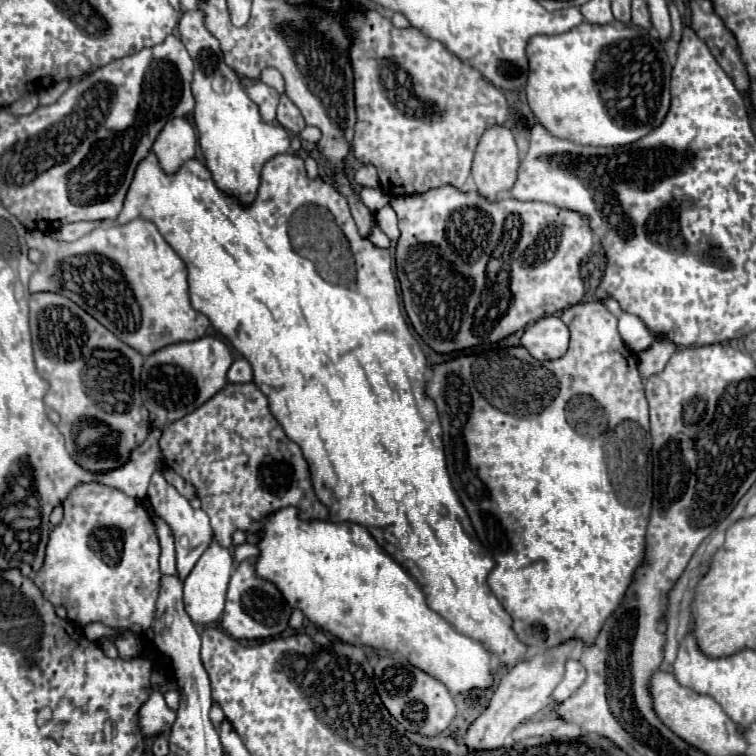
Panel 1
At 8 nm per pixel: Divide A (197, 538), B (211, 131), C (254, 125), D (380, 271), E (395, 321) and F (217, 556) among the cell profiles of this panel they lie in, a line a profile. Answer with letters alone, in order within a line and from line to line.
A
B C
D E
F

